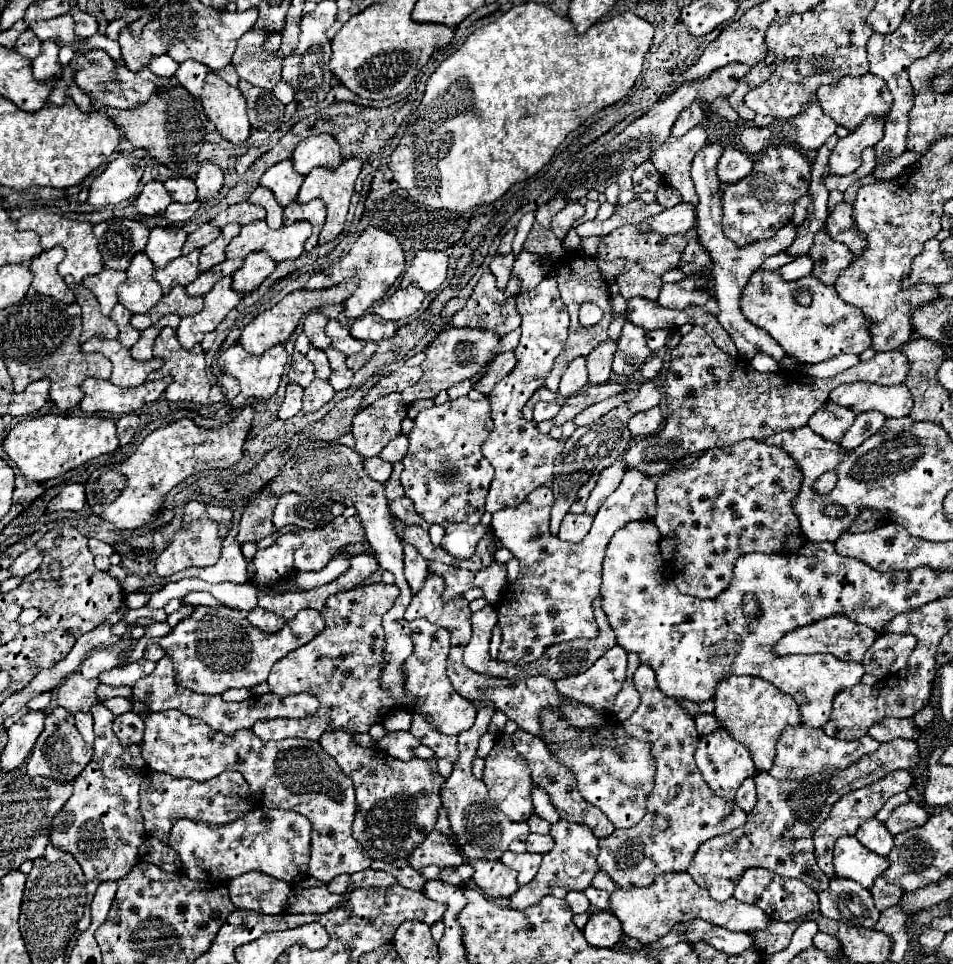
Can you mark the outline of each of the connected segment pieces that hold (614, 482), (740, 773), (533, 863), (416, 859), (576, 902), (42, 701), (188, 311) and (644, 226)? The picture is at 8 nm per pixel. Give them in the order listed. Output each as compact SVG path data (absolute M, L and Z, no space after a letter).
M619 458L609 468L601 470L599 480L597 480L597 484L595 484L595 488L593 488L587 504L585 504L589 516L595 516L597 510L601 508L601 504L617 489L625 474L625 469L625 461Z
M717 728L715 732L701 736L701 740L697 744L697 752L695 752L695 762L697 762L697 768L701 770L705 782L713 790L713 794L727 802L735 800L735 792L743 784L743 780L757 772L753 766L753 760L749 756L749 750L745 746L741 746L737 740L733 740L723 728Z
M505 852L501 856L501 862L507 864L509 868L517 870L517 882L523 886L527 882L533 880L533 876L537 874L537 868L541 864L541 854L531 854L531 852L523 852L523 854L515 854L515 852Z
M433 830L429 834L429 838L425 838L425 842L421 846L417 846L417 850L413 850L413 854L407 858L407 862L415 870L421 866L429 866L429 864L445 868L445 866L461 866L463 856L453 844L449 844L447 838L441 838L441 834L437 834Z
M569 892L565 900L569 902L573 914L581 914L581 912L587 912L589 910L589 900L585 898L583 892Z
M41 692L39 696L35 696L35 698L27 704L27 708L29 708L29 710L45 710L45 708L49 708L49 704L51 704L51 692Z
M175 286L169 294L165 294L149 312L145 314L133 314L131 326L137 330L145 330L147 326L153 326L159 318L167 314L179 314L179 316L191 316L203 310L203 298L201 296L189 296L183 286Z
M679 202L675 208L667 208L657 216L647 218L639 224L641 232L659 232L663 236L667 234L683 234L689 230L695 222L695 206L689 206L687 202Z

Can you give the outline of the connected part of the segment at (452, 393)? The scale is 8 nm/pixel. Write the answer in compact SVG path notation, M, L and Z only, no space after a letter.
M461 380L461 382L453 384L453 386L447 390L447 394L449 394L449 398L461 398L461 396L467 396L467 392L471 390L471 386L473 386L471 380Z

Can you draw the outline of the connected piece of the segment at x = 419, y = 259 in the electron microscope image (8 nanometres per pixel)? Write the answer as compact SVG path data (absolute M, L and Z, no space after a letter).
M419 250L411 266L405 270L403 280L425 292L433 292L445 282L447 260L447 254L441 250Z

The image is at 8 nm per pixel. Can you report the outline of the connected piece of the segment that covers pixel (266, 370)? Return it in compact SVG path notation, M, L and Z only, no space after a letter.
M233 344L231 348L227 348L221 354L221 358L217 362L219 362L219 368L225 374L231 374L231 376L235 376L239 380L241 392L237 394L237 398L231 404L233 404L233 408L241 408L247 402L247 398L259 398L259 400L263 400L263 398L269 398L269 396L273 396L277 392L283 368L287 364L287 352L285 352L283 344L277 344L277 346L269 348L265 354L253 356L253 354L247 354L245 348L241 348L239 344Z

